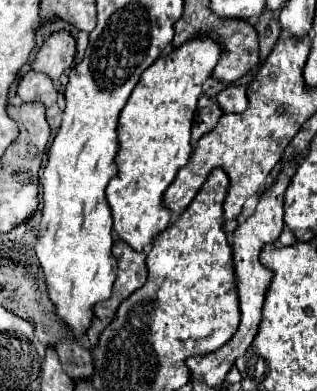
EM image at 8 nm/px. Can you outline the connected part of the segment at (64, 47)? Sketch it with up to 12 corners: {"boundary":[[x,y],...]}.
{"boundary":[[54,32],[38,50],[30,70],[58,80],[72,66],[76,42]]}

